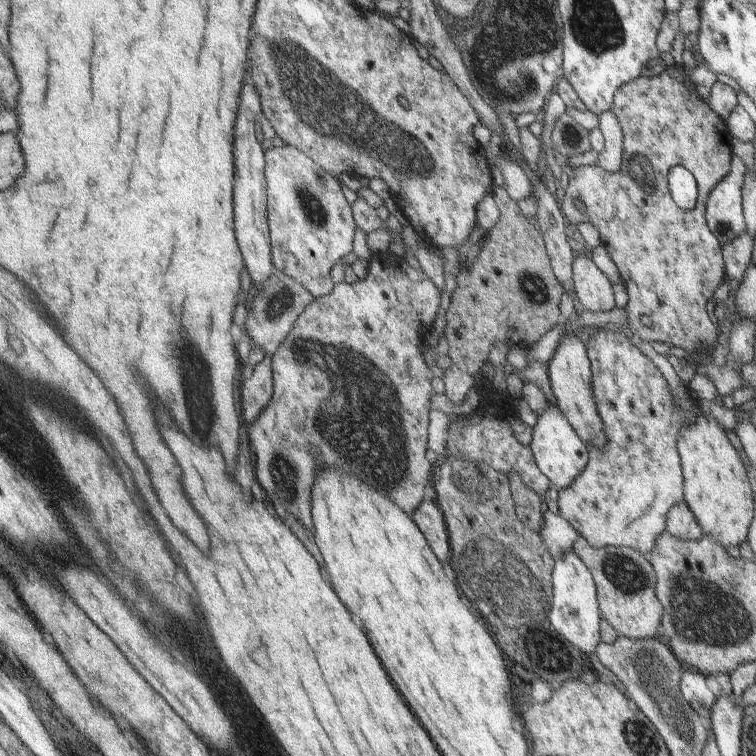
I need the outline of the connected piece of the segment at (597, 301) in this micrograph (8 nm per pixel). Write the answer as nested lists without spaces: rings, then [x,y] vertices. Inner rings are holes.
[[[582,254],[575,255],[571,263],[574,294],[581,308],[592,313],[603,314],[615,306],[611,284],[595,268],[595,264]]]

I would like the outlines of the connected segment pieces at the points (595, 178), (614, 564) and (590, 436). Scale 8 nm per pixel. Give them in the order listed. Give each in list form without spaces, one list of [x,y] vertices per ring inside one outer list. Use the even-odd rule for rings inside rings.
[[[666,72],[659,74],[659,76],[653,76],[650,78],[639,77],[637,80],[632,80],[629,83],[622,84],[621,87],[615,91],[613,104],[610,108],[611,112],[616,116],[618,124],[622,128],[622,157],[621,157],[621,168],[617,173],[608,173],[603,170],[597,164],[593,166],[580,166],[572,169],[574,173],[573,178],[568,180],[568,186],[564,190],[564,195],[561,201],[559,201],[560,210],[569,220],[571,224],[578,225],[580,222],[590,222],[597,230],[602,244],[609,256],[612,258],[617,270],[620,274],[621,282],[627,291],[628,301],[624,306],[625,313],[625,331],[629,332],[635,340],[640,342],[663,342],[668,347],[675,346],[675,348],[681,348],[685,352],[702,351],[703,349],[713,350],[715,345],[718,346],[718,354],[721,354],[721,346],[724,345],[724,339],[720,340],[720,328],[723,326],[722,323],[715,319],[715,312],[711,312],[711,300],[715,300],[715,292],[719,292],[719,288],[723,288],[723,284],[727,284],[727,262],[723,262],[723,252],[721,252],[721,244],[715,236],[711,234],[709,227],[707,226],[704,217],[704,204],[705,199],[709,198],[709,192],[725,178],[726,174],[731,170],[731,159],[735,156],[735,144],[731,143],[731,135],[728,134],[726,120],[719,116],[719,113],[713,112],[707,100],[703,99],[703,96],[699,96],[699,92],[695,91],[695,87],[692,84],[684,84],[683,80],[676,80],[674,77],[670,77]],[[674,165],[683,165],[685,170],[691,173],[691,176],[696,182],[696,205],[690,209],[682,209],[677,206],[673,199],[670,197],[667,188],[667,179],[669,169]],[[575,200],[579,200],[583,204],[581,210],[575,209]],[[641,314],[647,315],[651,323],[649,326],[644,326],[639,322],[639,316]]]
[[[578,536],[572,546],[572,552],[583,560],[591,572],[598,587],[598,601],[602,616],[616,634],[633,640],[651,638],[659,626],[659,618],[664,613],[661,601],[653,594],[653,571],[651,564],[642,553],[627,547],[606,546],[593,548]]]
[[[577,333],[562,340],[547,366],[550,387],[563,416],[571,424],[571,428],[578,433],[584,445],[601,449],[606,444],[604,426],[594,401],[589,357],[586,355],[583,340]]]

